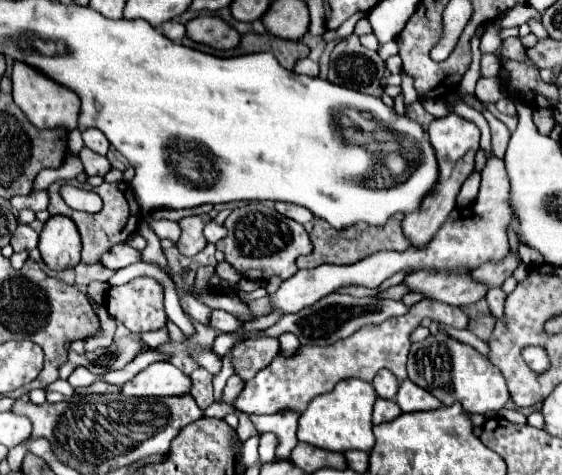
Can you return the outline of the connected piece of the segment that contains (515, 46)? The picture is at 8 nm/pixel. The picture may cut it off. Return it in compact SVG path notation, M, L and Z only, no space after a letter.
M506 38L504 42L502 42L502 48L496 52L496 56L502 60L502 58L510 58L510 60L524 60L524 62L528 62L526 58L524 58L524 46L522 46L522 42L520 42L520 38Z

